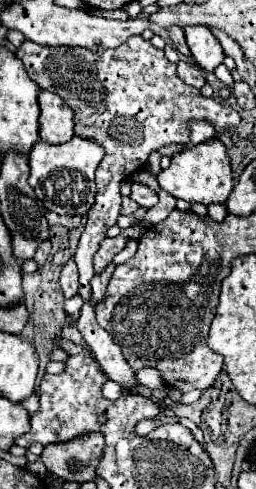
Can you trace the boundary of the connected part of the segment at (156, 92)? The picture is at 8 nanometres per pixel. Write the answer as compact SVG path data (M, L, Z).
M140 35L130 37L126 43L122 43L116 49L108 49L104 53L92 53L88 49L52 49L46 45L36 45L28 39L24 39L24 43L18 47L16 57L22 59L30 79L46 91L58 93L74 111L74 133L80 135L82 139L90 139L98 145L104 147L106 155L96 171L96 185L98 185L98 193L96 193L96 203L92 205L92 209L88 211L88 223L86 229L80 237L78 243L78 251L74 255L74 261L78 265L78 273L80 273L80 297L84 299L84 303L90 301L90 279L94 277L94 267L92 267L92 257L100 245L100 241L106 237L108 227L112 227L120 215L120 183L122 179L126 179L128 175L140 171L146 167L148 163L148 155L152 151L162 149L164 145L170 143L178 143L178 145L188 145L190 141L190 129L188 123L194 117L202 117L210 123L214 123L216 127L216 137L224 131L224 129L236 129L240 115L226 103L214 101L212 97L202 97L200 91L196 87L186 85L184 81L178 79L176 75L176 65L172 61L166 59L162 49L156 49L150 41L144 41Z

